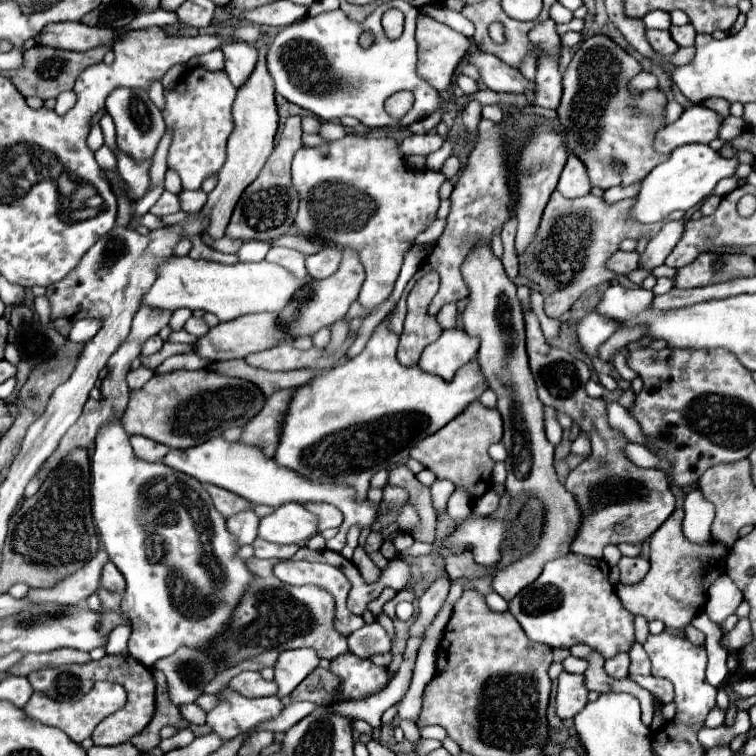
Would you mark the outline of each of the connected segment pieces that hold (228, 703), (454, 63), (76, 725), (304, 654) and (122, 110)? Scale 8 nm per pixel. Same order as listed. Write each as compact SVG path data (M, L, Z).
M224 688L222 702L208 712L208 726L226 742L256 728L262 722L276 718L282 710L284 702L278 696L244 698Z
M418 16L418 28L416 28L416 40L418 40L418 74L430 82L436 90L448 90L454 82L454 74L462 58L470 52L472 42L462 36L460 32L448 28L446 24L440 24L428 16Z
M94 682L92 690L82 696L78 702L68 702L68 704L60 704L60 702L54 702L50 700L48 696L44 694L32 694L32 698L26 702L26 706L22 708L30 718L46 724L46 726L56 726L60 728L62 732L66 732L74 742L82 742L84 738L90 738L92 730L96 728L96 724L100 724L106 716L114 714L116 710L120 710L126 702L126 694L124 694L124 688L120 684L114 684L114 682Z
M284 650L274 666L276 676L274 682L278 684L278 696L284 698L292 694L292 690L318 666L316 650Z
M116 88L116 90L112 90L112 94L106 100L106 112L112 116L112 120L116 124L118 148L136 160L152 158L166 126L164 126L160 110L148 98L148 92L144 92L142 88Z

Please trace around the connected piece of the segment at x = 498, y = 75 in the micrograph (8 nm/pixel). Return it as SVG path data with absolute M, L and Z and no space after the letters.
M470 52L468 58L482 74L482 84L494 92L508 92L508 94L528 94L534 92L536 84L526 80L520 70L504 64L494 54L486 52Z

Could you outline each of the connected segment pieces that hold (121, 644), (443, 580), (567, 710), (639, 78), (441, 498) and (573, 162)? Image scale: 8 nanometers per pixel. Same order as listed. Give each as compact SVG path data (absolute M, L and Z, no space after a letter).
M127 626L116 627L108 636L108 644L105 646L107 654L128 653L128 640L131 628Z
M440 572L436 582L420 598L418 618L410 626L410 636L422 636L428 630L428 626L432 624L432 620L436 618L436 614L440 612L446 596L448 596L448 588L450 588L450 578L446 572Z
M562 672L558 678L558 696L556 712L562 720L574 718L588 704L588 690L584 686L582 674Z
M640 72L640 74L636 74L636 76L628 82L628 90L630 90L630 94L634 94L634 96L642 94L644 90L652 90L652 88L658 88L658 80L656 80L656 76L650 74L650 72Z
M436 480L430 490L432 490L432 500L434 500L434 506L436 506L436 512L440 514L442 510L446 510L446 502L450 498L450 494L454 492L454 484L448 482L448 480Z
M570 154L568 162L566 162L564 170L562 170L558 190L568 198L578 198L578 196L590 194L590 188L592 188L592 184L590 184L586 166L582 164L582 160L578 156Z

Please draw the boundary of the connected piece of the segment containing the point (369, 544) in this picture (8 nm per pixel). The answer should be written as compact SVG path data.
M372 531L367 537L364 549L368 554L371 554L378 551L384 541L383 536L379 532Z

